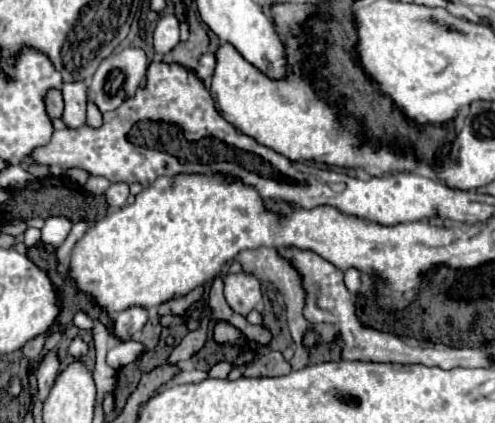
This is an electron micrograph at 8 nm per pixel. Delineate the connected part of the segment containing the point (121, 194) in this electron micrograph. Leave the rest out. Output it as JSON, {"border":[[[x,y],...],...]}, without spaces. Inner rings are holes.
{"border":[[[111,184],[111,188],[105,192],[105,198],[107,198],[107,204],[111,208],[121,208],[127,204],[127,198],[129,198],[129,186],[127,184]]]}

